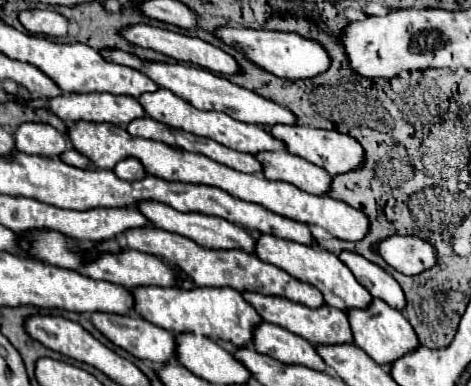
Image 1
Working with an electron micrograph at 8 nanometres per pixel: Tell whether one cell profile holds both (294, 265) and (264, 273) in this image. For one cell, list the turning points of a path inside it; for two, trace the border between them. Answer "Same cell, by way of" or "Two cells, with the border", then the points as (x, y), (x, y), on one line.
Two cells, with the border (256, 255), (262, 262), (277, 266), (279, 269), (290, 274), (290, 276), (296, 278), (296, 280), (307, 282), (318, 288), (325, 298), (325, 305)

